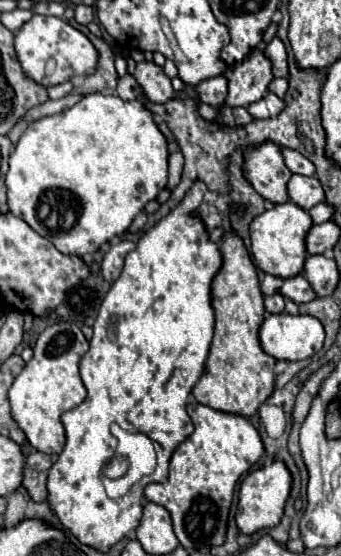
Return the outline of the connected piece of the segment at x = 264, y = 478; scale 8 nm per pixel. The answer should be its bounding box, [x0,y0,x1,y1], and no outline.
[235,460,293,534]

